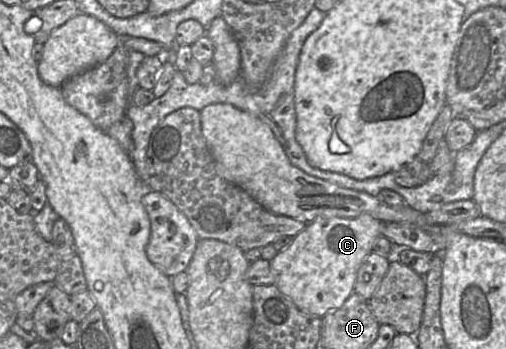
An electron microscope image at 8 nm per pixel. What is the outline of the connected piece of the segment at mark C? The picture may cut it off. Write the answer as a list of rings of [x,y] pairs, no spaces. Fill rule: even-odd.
[[[367,213],[354,218],[317,217],[292,240],[283,251],[277,252],[270,260],[270,268],[275,277],[275,286],[304,313],[322,318],[327,313],[340,308],[354,292],[354,284],[363,260],[372,252],[372,244],[381,236],[382,222]]]

